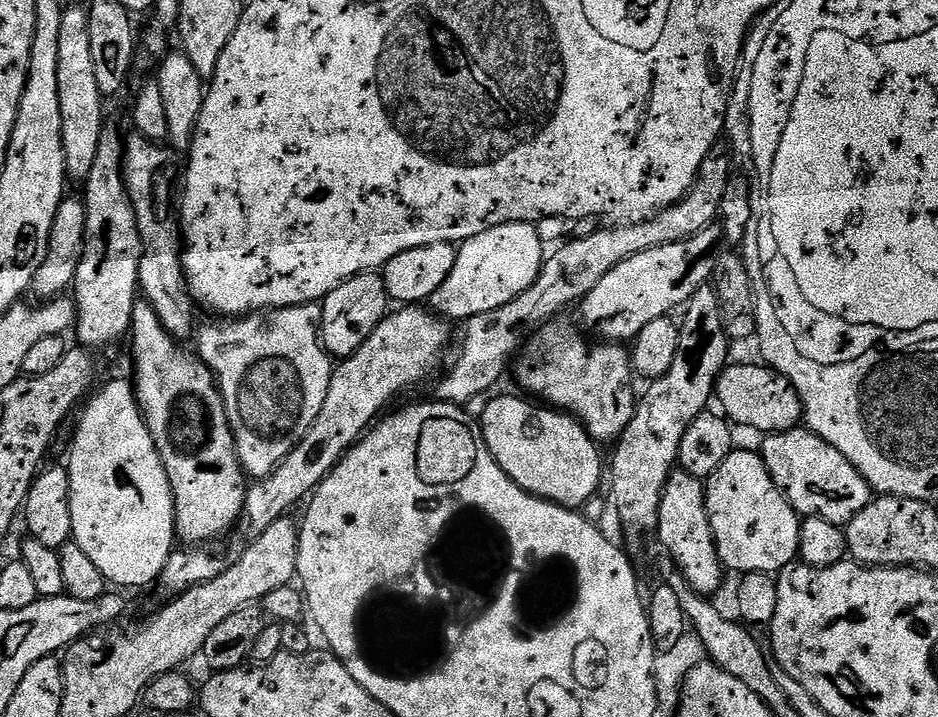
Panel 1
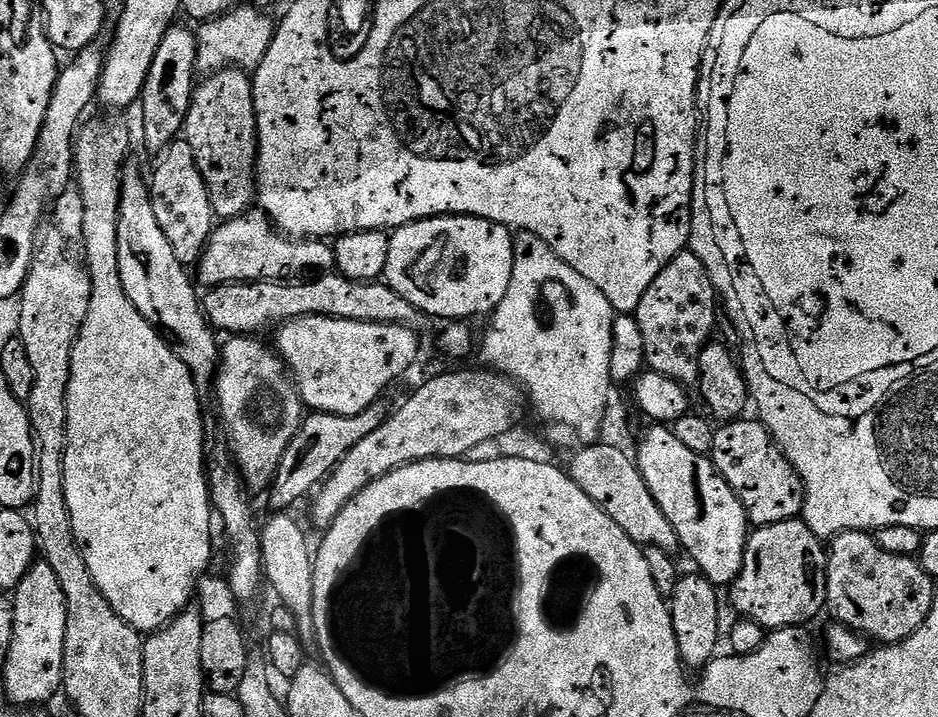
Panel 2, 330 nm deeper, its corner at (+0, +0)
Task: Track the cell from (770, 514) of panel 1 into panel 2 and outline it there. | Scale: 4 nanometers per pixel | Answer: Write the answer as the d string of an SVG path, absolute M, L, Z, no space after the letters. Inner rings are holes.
M652 426L652 429L645 434L644 437L639 437L638 447L635 449L634 459L638 467L640 467L640 473L642 478L646 482L646 486L650 486L650 494L654 494L654 502L658 502L658 506L662 506L662 514L666 514L666 518L670 518L670 526L674 526L674 530L678 534L680 539L680 548L683 551L688 551L692 555L692 560L697 564L699 571L708 579L711 584L717 586L731 586L738 578L738 574L742 570L742 562L744 561L744 551L748 545L748 538L750 535L750 525L748 522L748 515L746 510L742 506L742 502L736 496L734 490L730 490L730 486L723 478L720 477L720 472L712 465L711 459L708 456L699 456L694 450L690 450L686 446L682 446L682 442L678 442L675 431L669 430L664 426Z

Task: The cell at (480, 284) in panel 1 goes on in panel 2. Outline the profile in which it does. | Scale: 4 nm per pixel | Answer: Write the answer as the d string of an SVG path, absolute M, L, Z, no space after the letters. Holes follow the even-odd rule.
M307 316L279 325L275 351L288 366L296 389L309 409L330 415L356 416L385 395L384 391L411 366L420 352L417 333L401 324L371 324L329 316Z

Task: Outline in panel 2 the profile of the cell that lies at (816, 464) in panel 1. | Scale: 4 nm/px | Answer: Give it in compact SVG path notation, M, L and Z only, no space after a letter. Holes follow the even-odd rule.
M741 418L716 428L710 453L720 477L736 492L748 515L749 525L765 528L778 522L795 520L804 511L804 483L794 466L759 419Z

